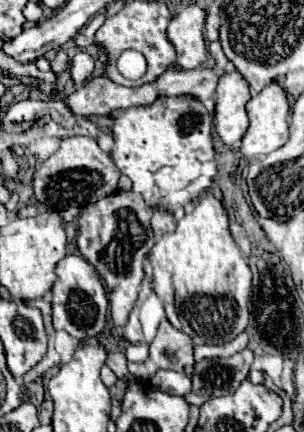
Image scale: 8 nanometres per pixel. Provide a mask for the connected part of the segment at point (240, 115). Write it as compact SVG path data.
M239 70L225 72L217 84L215 130L225 144L235 144L243 138L249 120L245 104L249 100L249 84Z

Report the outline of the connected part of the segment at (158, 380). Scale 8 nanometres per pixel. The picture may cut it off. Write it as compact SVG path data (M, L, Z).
M171 370L155 372L151 384L167 394L177 394L177 396L185 396L191 390L191 378L187 374L179 374Z

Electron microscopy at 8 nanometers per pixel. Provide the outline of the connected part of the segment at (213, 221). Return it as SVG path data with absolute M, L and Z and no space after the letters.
M209 194L195 204L191 214L185 214L179 220L175 232L163 234L163 238L149 252L149 262L155 276L155 292L165 304L167 320L177 330L189 334L195 344L227 344L247 328L252 273L241 256L241 250L233 242L227 226L229 220L223 204Z

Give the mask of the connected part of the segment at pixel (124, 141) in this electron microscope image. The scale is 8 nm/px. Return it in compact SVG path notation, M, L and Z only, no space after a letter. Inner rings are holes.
M189 96L181 98L159 98L151 106L137 106L127 110L115 110L111 114L115 118L113 126L113 138L115 138L115 150L111 154L113 162L121 170L121 174L129 176L133 182L135 192L143 192L143 200L157 210L165 210L169 214L175 214L185 204L195 202L205 188L213 182L213 176L217 172L215 166L215 152L211 144L211 114L205 110L205 106Z

